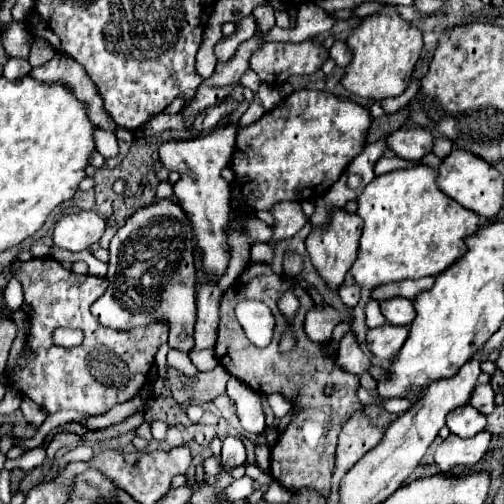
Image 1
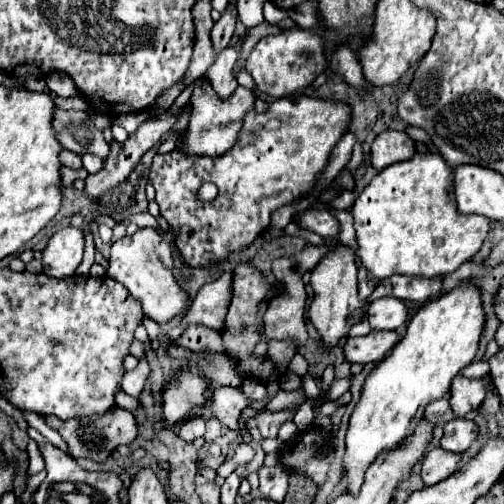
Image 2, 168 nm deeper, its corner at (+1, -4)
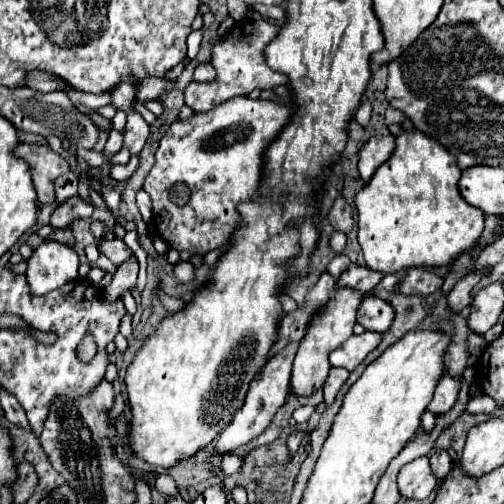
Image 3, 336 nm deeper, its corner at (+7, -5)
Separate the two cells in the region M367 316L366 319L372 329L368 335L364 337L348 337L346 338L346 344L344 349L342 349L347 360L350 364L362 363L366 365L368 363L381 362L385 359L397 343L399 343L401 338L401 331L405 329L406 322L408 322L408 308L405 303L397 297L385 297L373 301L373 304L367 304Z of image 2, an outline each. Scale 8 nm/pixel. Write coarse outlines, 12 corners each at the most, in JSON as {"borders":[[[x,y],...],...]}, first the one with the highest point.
{"borders":[[[397,297],[367,304],[372,330],[403,331],[408,308]],[[372,330],[348,337],[344,359],[378,364],[393,351],[398,330]]]}

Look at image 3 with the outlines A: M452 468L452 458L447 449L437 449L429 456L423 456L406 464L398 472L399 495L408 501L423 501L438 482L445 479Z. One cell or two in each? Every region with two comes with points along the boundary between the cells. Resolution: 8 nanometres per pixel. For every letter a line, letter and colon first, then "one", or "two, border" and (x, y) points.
A: two, border (429, 456), (430, 473), (437, 483)

